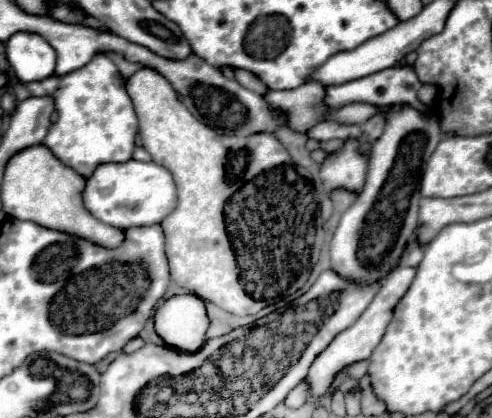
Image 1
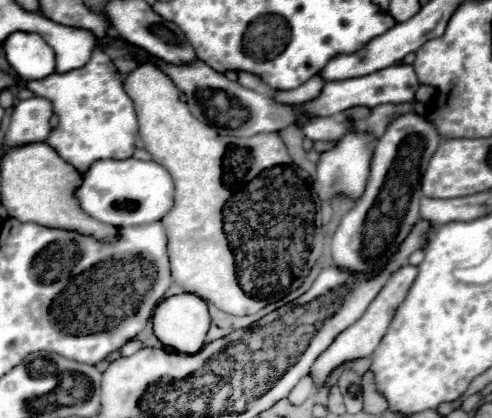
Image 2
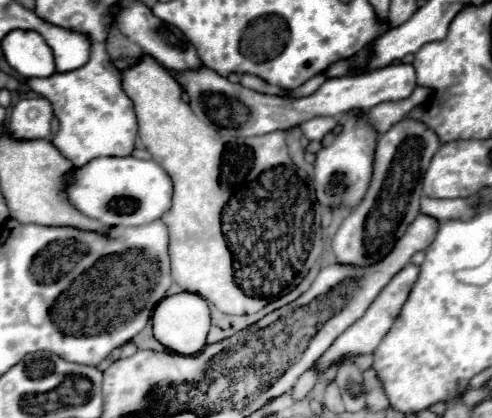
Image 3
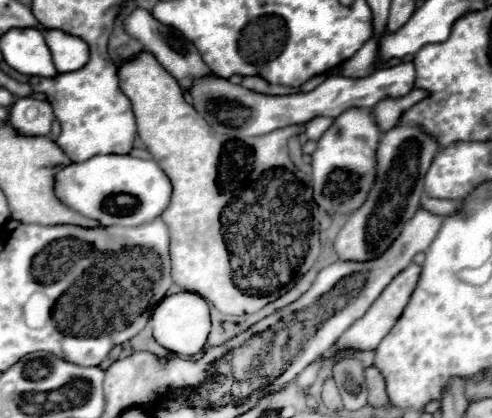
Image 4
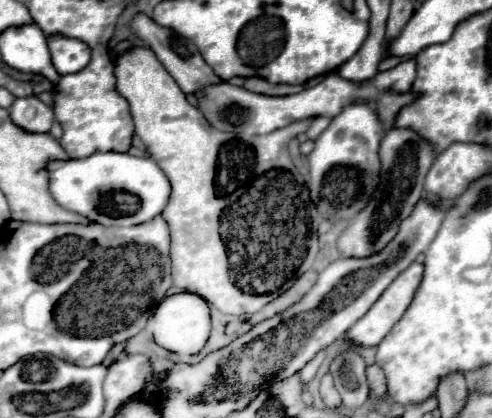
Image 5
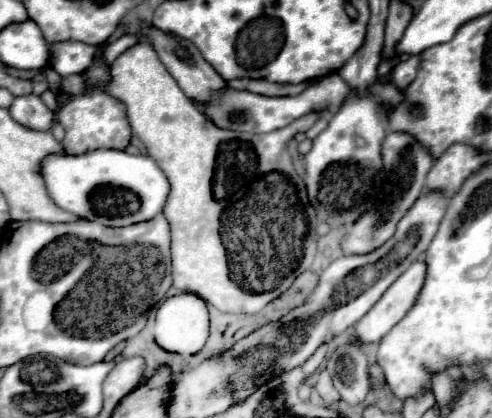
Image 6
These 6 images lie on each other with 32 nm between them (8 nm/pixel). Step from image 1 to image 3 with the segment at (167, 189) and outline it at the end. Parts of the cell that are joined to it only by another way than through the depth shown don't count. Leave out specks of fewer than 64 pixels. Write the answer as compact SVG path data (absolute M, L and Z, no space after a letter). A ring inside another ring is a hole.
M104 156L94 158L84 166L76 166L68 174L64 174L64 194L76 210L90 218L102 220L102 224L106 226L140 226L160 218L170 208L172 180L154 160L140 160L134 156ZM114 198L136 200L136 214L114 214L108 208L108 202Z

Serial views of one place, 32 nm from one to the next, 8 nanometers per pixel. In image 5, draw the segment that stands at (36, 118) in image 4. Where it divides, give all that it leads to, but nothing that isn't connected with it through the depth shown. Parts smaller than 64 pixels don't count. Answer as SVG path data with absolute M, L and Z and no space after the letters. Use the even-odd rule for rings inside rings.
M36 96L16 98L10 106L10 118L28 132L48 132L54 118L48 118L48 106Z

